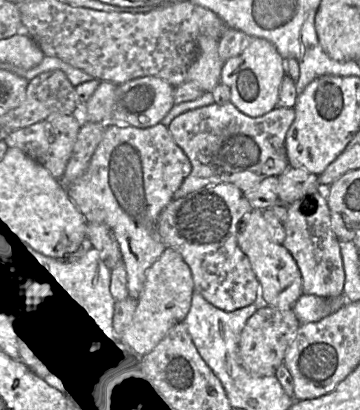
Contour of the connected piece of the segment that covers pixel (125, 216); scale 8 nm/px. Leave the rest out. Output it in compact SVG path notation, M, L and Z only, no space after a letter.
M161 123L147 128L107 124L85 172L72 182L61 182L87 223L103 224L112 231L126 271L128 297L133 300L140 295L146 270L166 248L158 233L158 216L190 172L189 159Z

